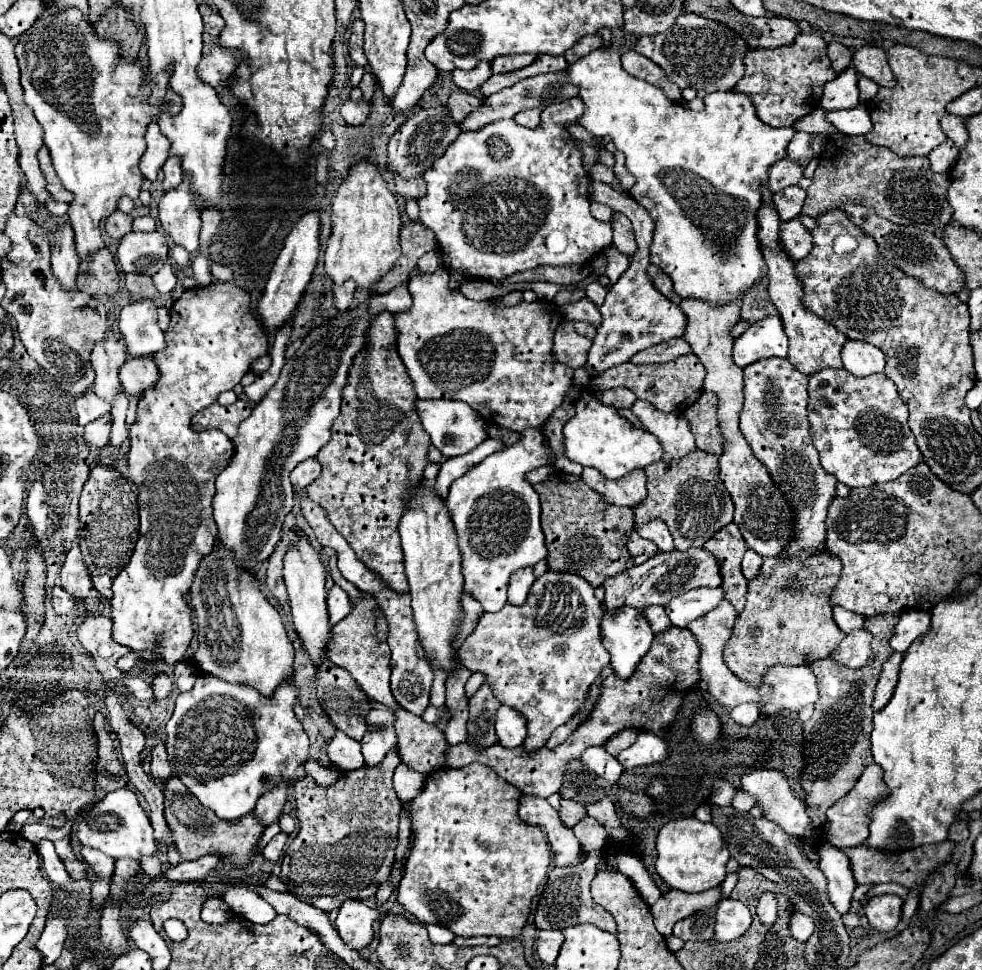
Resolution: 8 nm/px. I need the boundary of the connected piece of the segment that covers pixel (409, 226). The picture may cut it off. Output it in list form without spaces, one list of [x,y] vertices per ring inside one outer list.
[[[406,222],[400,230],[400,246],[402,254],[396,262],[396,266],[376,284],[376,292],[390,292],[400,284],[408,284],[412,270],[418,264],[418,258],[422,258],[426,252],[436,248],[436,240],[432,236],[432,230],[422,226],[420,222]]]

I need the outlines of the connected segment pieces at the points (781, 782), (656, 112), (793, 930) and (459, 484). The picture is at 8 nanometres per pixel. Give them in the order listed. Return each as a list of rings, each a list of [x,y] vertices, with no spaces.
[[[760,768],[760,770],[754,770],[750,774],[744,774],[740,782],[742,782],[742,786],[740,786],[742,792],[738,792],[734,796],[734,800],[732,800],[732,806],[738,812],[748,812],[754,806],[754,800],[756,800],[756,806],[762,810],[762,816],[772,820],[772,822],[776,822],[780,828],[786,830],[786,834],[794,834],[794,836],[810,836],[812,834],[812,826],[810,826],[806,808],[804,808],[802,800],[792,792],[788,778],[780,770]]]
[[[594,50],[590,54],[586,54],[584,58],[580,58],[578,62],[574,62],[572,66],[568,66],[566,70],[566,78],[580,90],[580,98],[584,98],[586,102],[586,112],[580,118],[580,124],[592,134],[592,136],[610,136],[612,142],[616,144],[616,148],[620,152],[626,154],[626,168],[628,172],[636,178],[636,184],[628,190],[628,194],[648,210],[648,214],[652,216],[656,228],[654,228],[654,236],[652,236],[652,244],[650,244],[650,262],[660,266],[674,282],[674,290],[678,296],[682,298],[700,298],[704,302],[708,302],[710,306],[726,306],[732,302],[740,302],[746,294],[748,288],[752,288],[756,282],[760,282],[766,272],[768,266],[764,262],[762,250],[760,250],[760,242],[758,242],[758,208],[762,206],[762,194],[760,194],[760,182],[766,178],[766,170],[776,162],[782,160],[786,156],[786,146],[794,136],[794,128],[772,128],[768,124],[764,124],[760,118],[756,118],[756,110],[752,106],[752,96],[738,92],[738,90],[724,90],[724,92],[712,92],[706,94],[706,108],[702,112],[692,112],[686,110],[682,104],[668,100],[656,86],[644,82],[644,80],[636,80],[630,74],[624,72],[624,68],[620,66],[620,52],[618,50]]]
[[[796,912],[796,914],[792,916],[792,920],[790,920],[790,934],[792,934],[798,942],[806,942],[812,932],[814,932],[814,922],[812,922],[812,918]]]
[[[528,430],[520,444],[490,454],[450,486],[446,506],[462,552],[464,590],[482,604],[484,612],[498,612],[506,604],[512,572],[530,568],[546,558],[544,534],[540,530],[540,498],[524,476],[548,464],[548,450],[544,434]]]

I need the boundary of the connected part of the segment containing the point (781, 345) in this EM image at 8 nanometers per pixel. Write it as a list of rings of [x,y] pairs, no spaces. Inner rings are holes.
[[[778,316],[762,318],[748,326],[748,330],[734,342],[734,364],[744,368],[756,360],[770,356],[786,356],[788,338]]]

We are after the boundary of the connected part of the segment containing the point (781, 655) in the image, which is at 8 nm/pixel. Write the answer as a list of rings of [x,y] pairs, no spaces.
[[[820,548],[806,560],[798,558],[764,558],[760,574],[750,580],[746,606],[738,614],[734,634],[724,648],[726,666],[740,678],[754,686],[760,684],[762,674],[774,664],[810,664],[826,658],[844,632],[832,618],[830,594],[840,578],[842,562]]]

